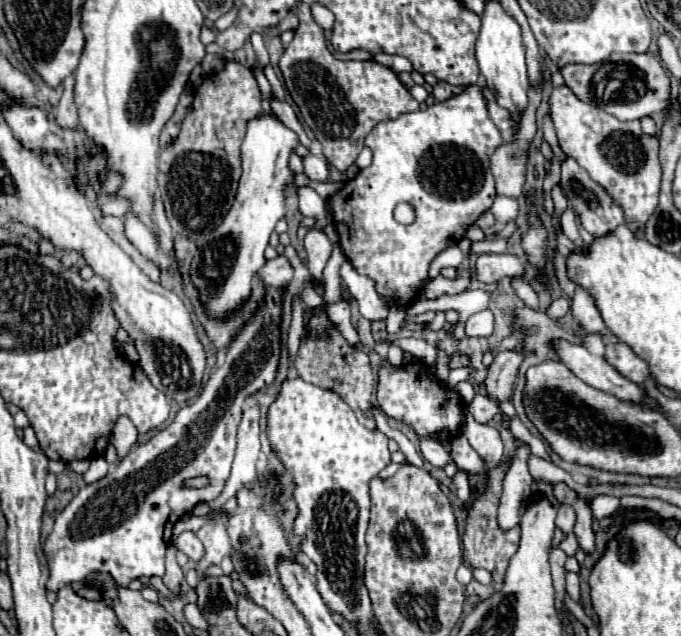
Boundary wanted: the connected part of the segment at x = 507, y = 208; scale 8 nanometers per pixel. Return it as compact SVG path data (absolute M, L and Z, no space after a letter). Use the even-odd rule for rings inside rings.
M497 195L491 209L489 209L497 221L501 223L507 223L511 219L515 219L519 213L521 213L521 205L517 199L513 197L505 197L505 195Z

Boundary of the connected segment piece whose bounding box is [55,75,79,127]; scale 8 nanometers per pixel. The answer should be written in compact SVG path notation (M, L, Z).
M69 75L65 77L63 81L63 97L61 97L61 103L59 107L55 109L55 119L61 121L61 125L69 125L69 127L77 127L79 123L79 117L77 117L77 107L75 107L75 101L73 101L73 89L75 89L75 77Z

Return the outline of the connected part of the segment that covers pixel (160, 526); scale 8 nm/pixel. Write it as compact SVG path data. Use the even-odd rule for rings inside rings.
M279 255L271 261L267 261L255 275L257 281L265 287L263 303L257 307L257 313L231 337L227 351L219 357L209 381L205 383L201 395L195 403L183 407L173 423L159 431L155 437L151 437L145 443L139 443L131 449L131 453L103 479L97 483L85 485L73 501L61 511L61 515L55 519L55 527L51 535L47 537L43 549L45 559L49 561L49 591L59 591L69 583L83 583L93 589L99 589L89 583L91 573L103 573L111 575L115 585L129 587L133 579L139 577L163 577L165 573L165 549L171 539L173 525L193 511L197 503L213 501L221 495L225 489L225 483L231 473L231 463L235 457L235 445L237 445L237 429L243 415L243 403L247 397L257 393L261 387L267 387L277 377L279 367L279 353L281 353L281 313L283 313L283 289L293 279L293 267L285 255ZM193 477L207 477L209 483L203 487L189 487L187 479Z

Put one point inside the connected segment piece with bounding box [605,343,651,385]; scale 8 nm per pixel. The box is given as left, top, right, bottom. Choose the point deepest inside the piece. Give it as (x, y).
(621, 356)

